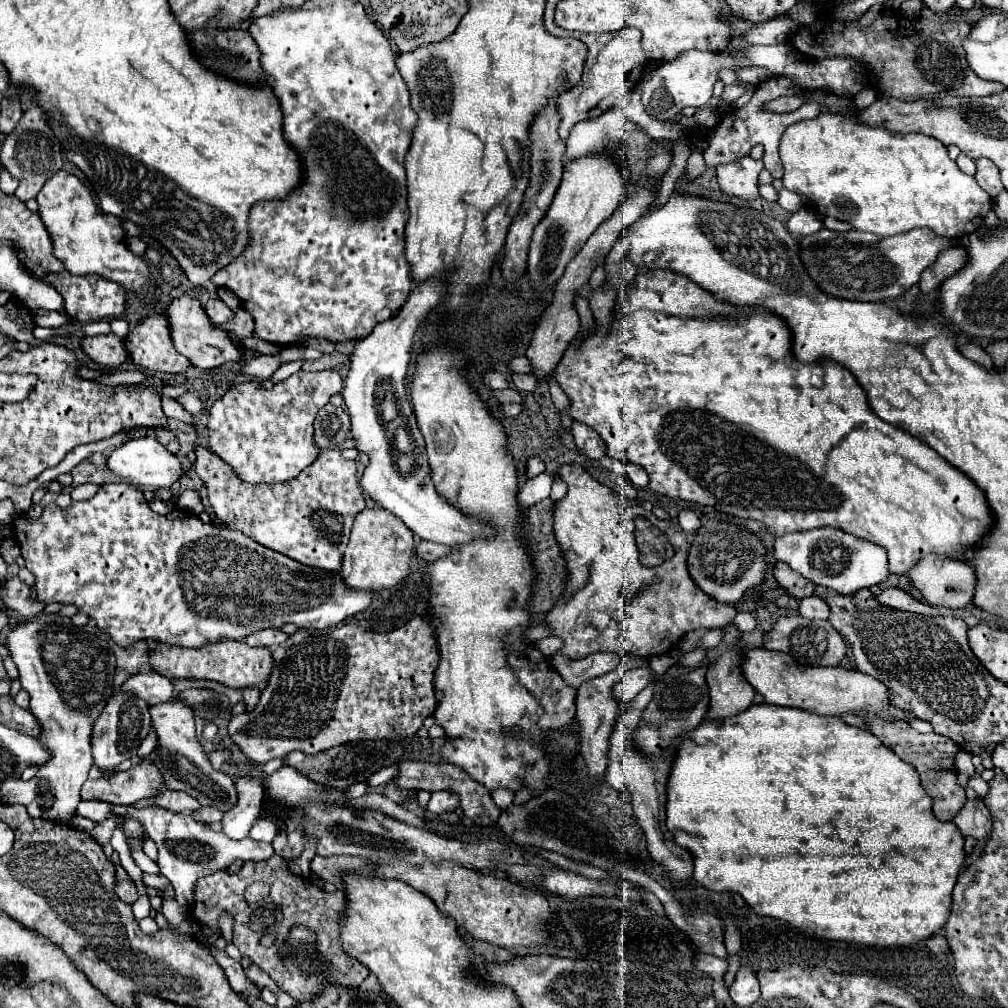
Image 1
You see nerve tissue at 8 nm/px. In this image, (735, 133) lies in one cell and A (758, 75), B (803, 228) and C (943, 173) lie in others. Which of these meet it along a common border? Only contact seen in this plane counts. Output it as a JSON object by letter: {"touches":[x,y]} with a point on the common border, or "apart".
{"A":{"touches":[764,80]},"B":"apart","C":{"touches":[781,137]}}

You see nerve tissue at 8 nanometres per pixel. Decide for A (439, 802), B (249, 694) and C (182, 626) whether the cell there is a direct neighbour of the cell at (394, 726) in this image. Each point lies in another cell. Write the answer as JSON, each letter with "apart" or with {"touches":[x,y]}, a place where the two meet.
{"A":"apart","B":{"touches":[257,701]},"C":{"touches":[326,628]}}

